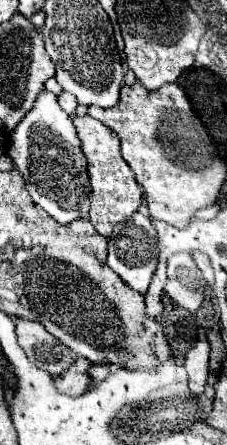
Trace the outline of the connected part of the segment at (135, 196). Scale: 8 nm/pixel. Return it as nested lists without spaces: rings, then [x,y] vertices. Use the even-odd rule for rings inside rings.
[[[90,115],[74,117],[74,127],[78,131],[78,137],[82,139],[82,149],[88,157],[88,175],[92,185],[90,195],[90,223],[96,227],[96,231],[102,237],[110,237],[116,223],[128,219],[134,215],[142,203],[142,191],[134,179],[134,171],[128,167],[128,163],[120,155],[120,139],[114,131],[110,131],[100,121],[92,119]]]

